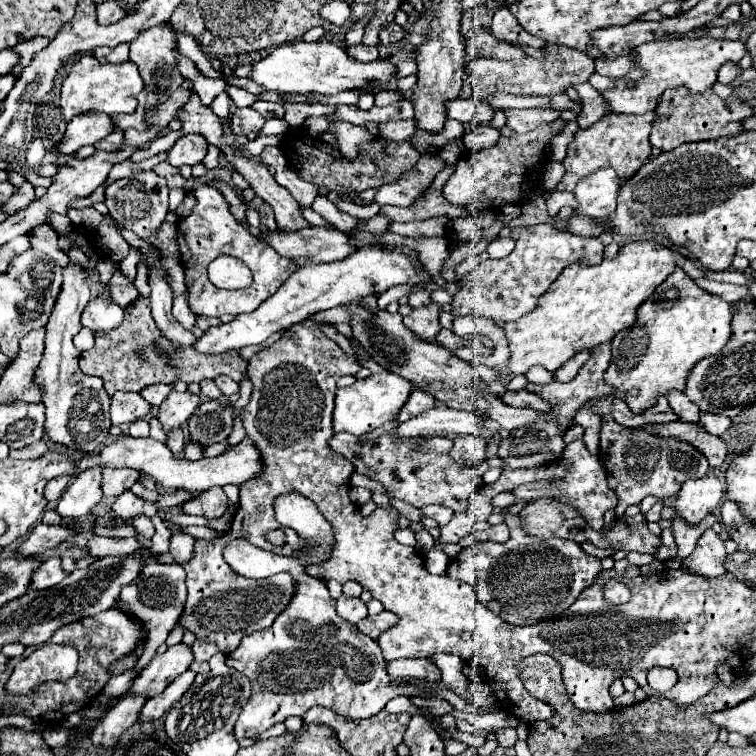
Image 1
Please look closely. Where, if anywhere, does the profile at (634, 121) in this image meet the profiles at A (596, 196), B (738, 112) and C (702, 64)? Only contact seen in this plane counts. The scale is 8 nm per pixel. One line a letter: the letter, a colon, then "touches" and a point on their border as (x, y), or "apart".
A: touches (596, 169)
B: touches (651, 129)
C: touches (632, 113)

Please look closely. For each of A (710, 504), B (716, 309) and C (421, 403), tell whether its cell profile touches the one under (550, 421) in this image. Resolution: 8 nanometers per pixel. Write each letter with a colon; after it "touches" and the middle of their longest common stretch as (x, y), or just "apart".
A: apart
B: touches (607, 368)
C: apart

